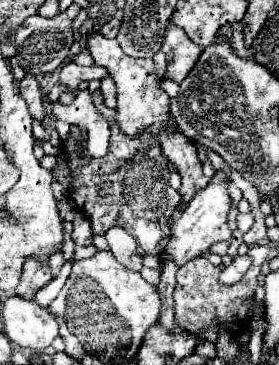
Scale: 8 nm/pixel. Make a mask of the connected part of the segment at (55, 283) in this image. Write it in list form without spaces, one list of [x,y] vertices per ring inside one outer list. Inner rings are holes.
[[[64,263],[62,273],[60,273],[56,279],[52,279],[52,283],[48,283],[42,291],[38,291],[38,295],[34,297],[34,301],[36,301],[40,307],[46,309],[46,307],[58,297],[60,289],[64,287],[64,283],[66,283],[66,279],[68,279],[68,275],[70,275],[70,269],[72,269],[72,265],[70,265],[70,263]]]

